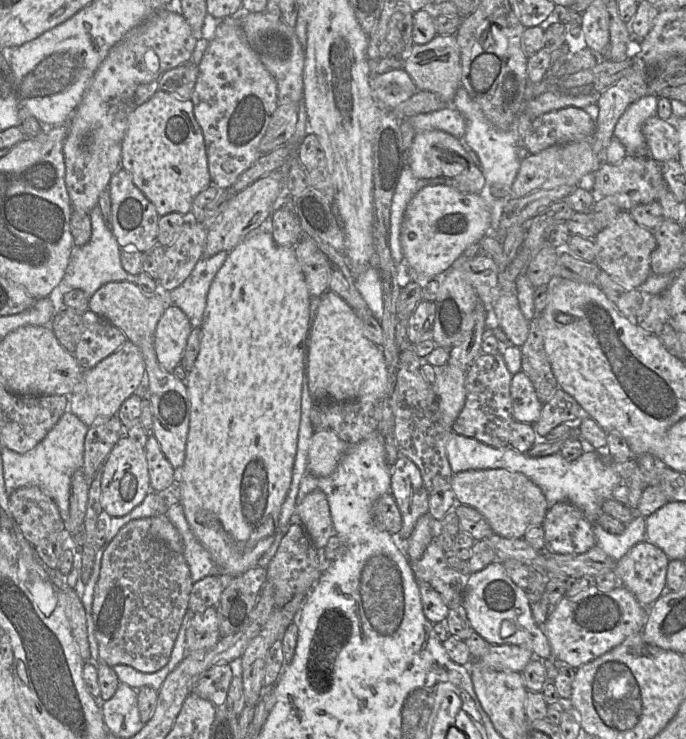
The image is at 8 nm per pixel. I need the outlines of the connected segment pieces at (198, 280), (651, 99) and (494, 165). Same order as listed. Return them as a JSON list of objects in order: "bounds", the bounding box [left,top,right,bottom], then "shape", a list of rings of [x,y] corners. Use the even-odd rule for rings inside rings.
[{"bounds":[162,252,229,328],"shape":[[[219,252],[201,258],[188,278],[172,291],[162,291],[166,300],[179,307],[188,317],[192,328],[200,328],[211,283],[229,252]]]},{"bounds":[613,95,659,156],"shape":[[[648,95],[632,103],[619,118],[613,137],[625,147],[629,156],[650,156],[649,148],[642,133],[645,121],[657,115],[659,97]]]},{"bounds":[453,86,520,190],"shape":[[[460,86],[454,99],[453,106],[464,117],[466,122],[465,143],[476,153],[481,163],[481,172],[485,184],[491,187],[510,190],[520,168],[520,158],[517,154],[517,119],[508,131],[498,130],[486,118],[479,104],[474,102],[467,91]]]}]

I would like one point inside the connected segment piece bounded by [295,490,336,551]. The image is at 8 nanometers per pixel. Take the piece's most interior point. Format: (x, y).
(313, 512)

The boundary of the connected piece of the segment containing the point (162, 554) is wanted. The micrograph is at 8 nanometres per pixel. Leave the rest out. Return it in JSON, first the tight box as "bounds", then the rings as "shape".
{"bounds":[93,518,192,673],"shape":[[[151,518],[132,520],[122,527],[103,554],[93,596],[94,635],[101,663],[110,667],[128,665],[143,673],[162,669],[170,660],[184,615],[189,609],[192,586],[185,557],[170,549],[152,533]]]}

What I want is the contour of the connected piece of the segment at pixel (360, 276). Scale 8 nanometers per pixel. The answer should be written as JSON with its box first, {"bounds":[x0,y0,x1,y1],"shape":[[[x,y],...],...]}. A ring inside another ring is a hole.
{"bounds":[354,267,383,321],"shape":[[[367,267],[354,275],[354,284],[371,313],[380,321],[383,316],[383,286],[377,268]]]}

